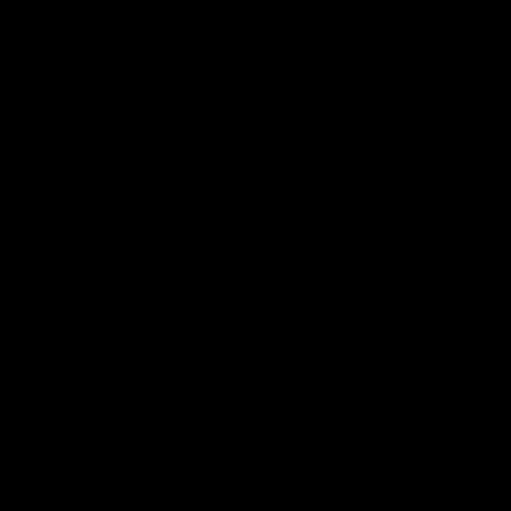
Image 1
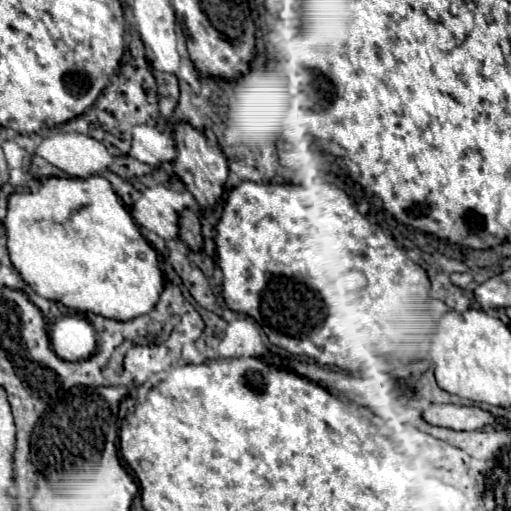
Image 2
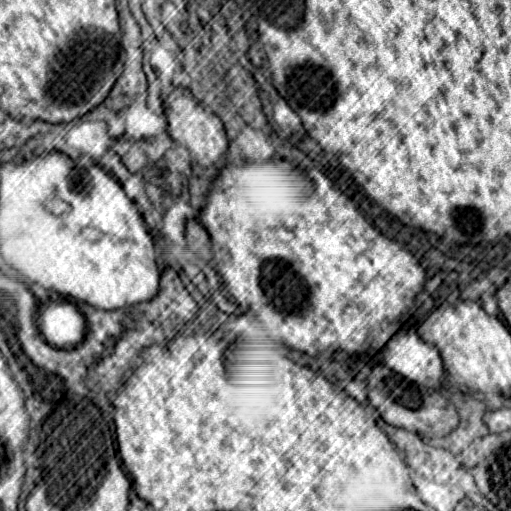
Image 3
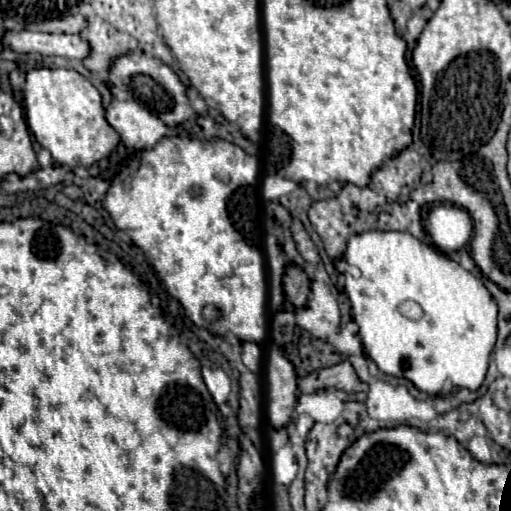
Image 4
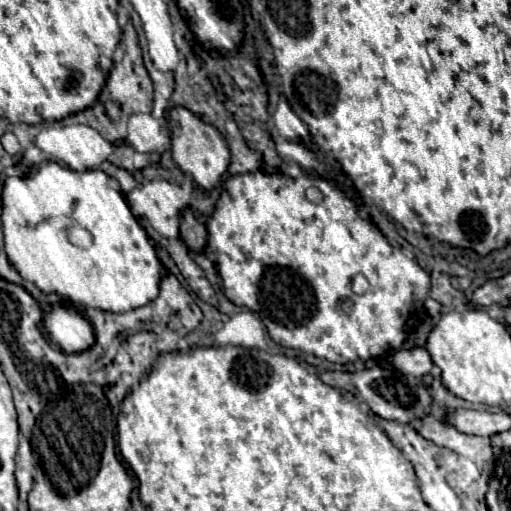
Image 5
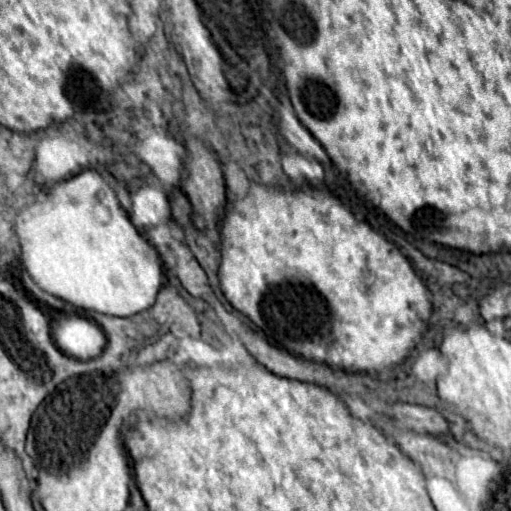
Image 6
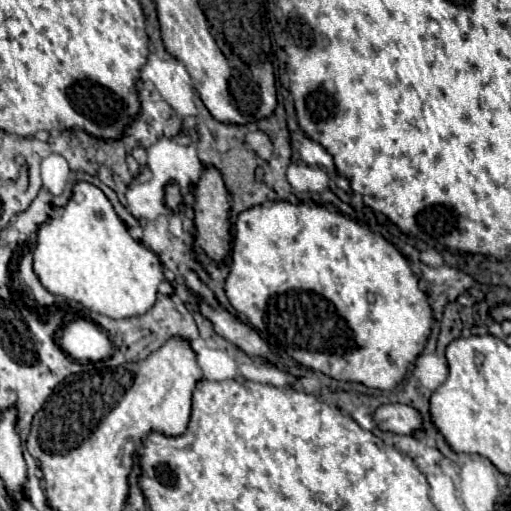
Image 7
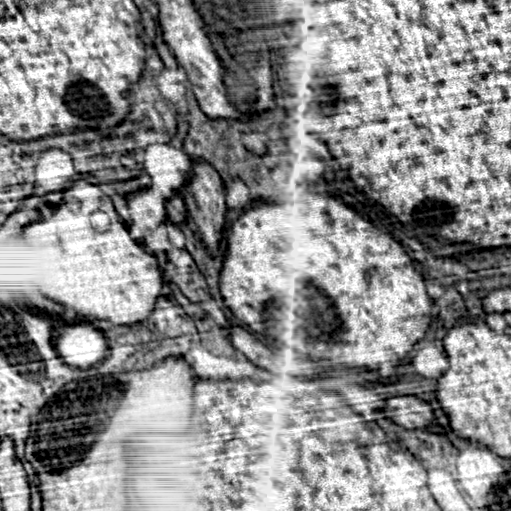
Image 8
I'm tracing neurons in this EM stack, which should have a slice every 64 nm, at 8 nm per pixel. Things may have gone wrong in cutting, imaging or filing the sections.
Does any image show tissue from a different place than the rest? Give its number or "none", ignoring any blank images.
none

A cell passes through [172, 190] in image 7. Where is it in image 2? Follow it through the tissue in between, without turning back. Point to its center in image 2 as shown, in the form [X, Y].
[189, 223]

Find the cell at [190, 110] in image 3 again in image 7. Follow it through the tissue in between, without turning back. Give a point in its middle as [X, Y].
[211, 205]

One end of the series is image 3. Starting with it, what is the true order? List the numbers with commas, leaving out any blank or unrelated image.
3, 4, 5, 2, 6, 8, 7

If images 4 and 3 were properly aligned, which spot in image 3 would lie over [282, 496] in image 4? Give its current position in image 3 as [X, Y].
[158, 29]

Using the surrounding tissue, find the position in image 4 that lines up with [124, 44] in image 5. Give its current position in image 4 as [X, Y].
[321, 488]

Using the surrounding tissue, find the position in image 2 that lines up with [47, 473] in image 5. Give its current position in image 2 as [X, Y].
[48, 479]

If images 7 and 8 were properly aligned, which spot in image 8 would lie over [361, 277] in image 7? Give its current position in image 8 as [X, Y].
[361, 270]

